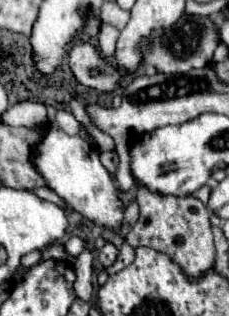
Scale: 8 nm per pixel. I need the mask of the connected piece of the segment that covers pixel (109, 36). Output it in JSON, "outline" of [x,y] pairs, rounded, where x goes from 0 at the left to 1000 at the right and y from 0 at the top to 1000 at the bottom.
{"outline":[[[476,73],[441,79],[441,98],[432,98],[432,155],[441,155],[441,168],[459,180],[493,180],[511,117],[520,117],[520,92],[511,85],[493,85]]]}

